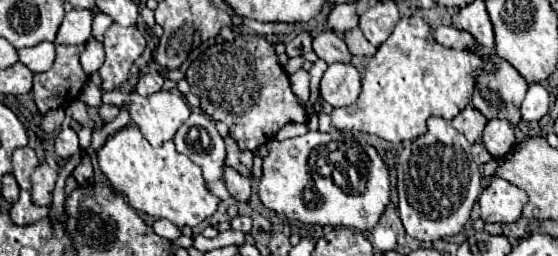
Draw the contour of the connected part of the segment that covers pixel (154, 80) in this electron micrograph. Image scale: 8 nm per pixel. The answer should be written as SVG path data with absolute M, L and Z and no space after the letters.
M149 71L149 73L145 73L143 77L139 77L137 93L139 93L139 95L153 95L153 93L161 91L163 81L165 81L165 77L163 77L159 71Z

